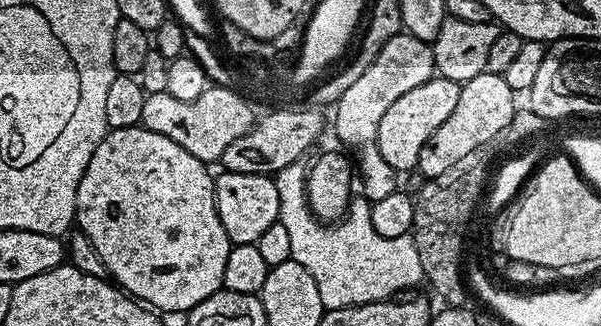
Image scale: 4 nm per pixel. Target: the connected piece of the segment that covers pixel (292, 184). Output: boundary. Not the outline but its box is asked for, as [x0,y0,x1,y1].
[275,162,425,310]

